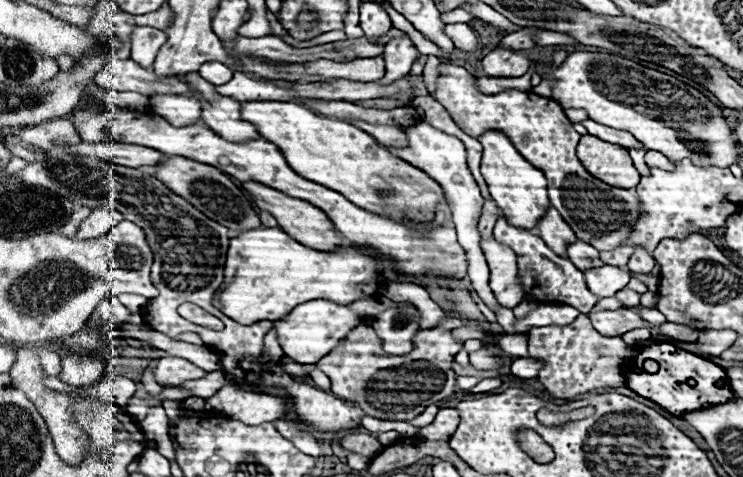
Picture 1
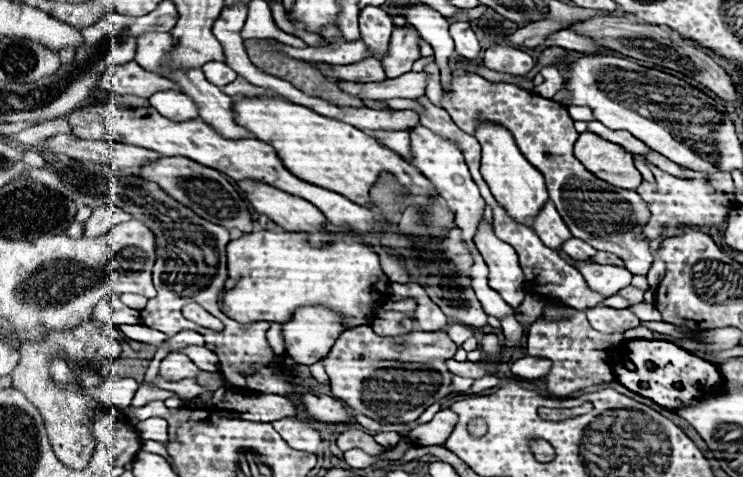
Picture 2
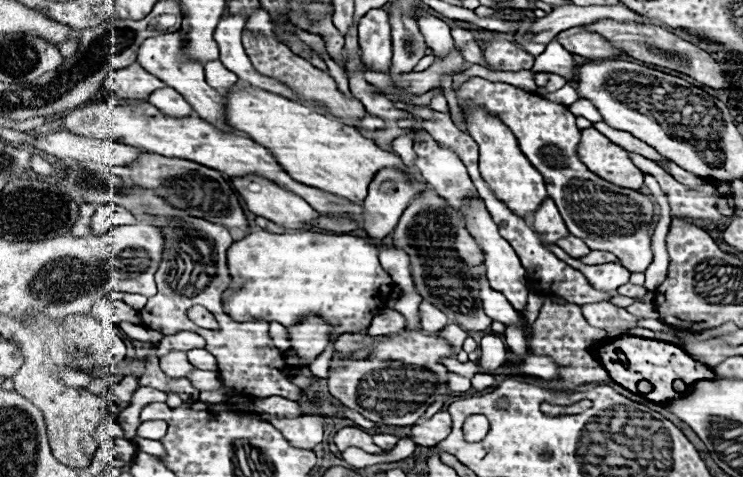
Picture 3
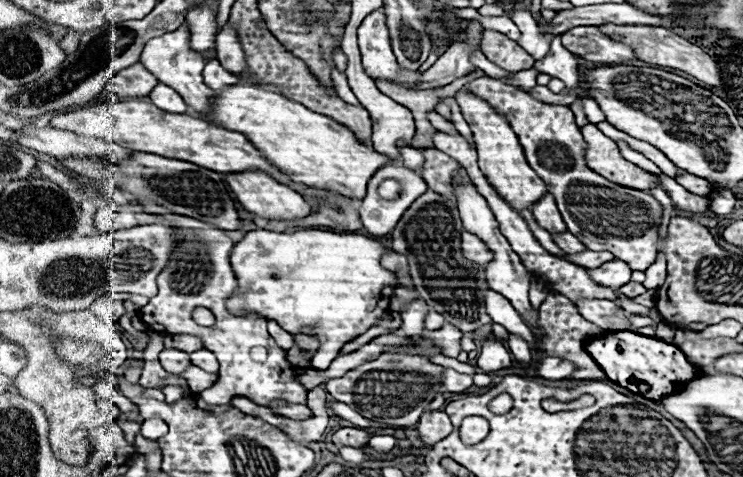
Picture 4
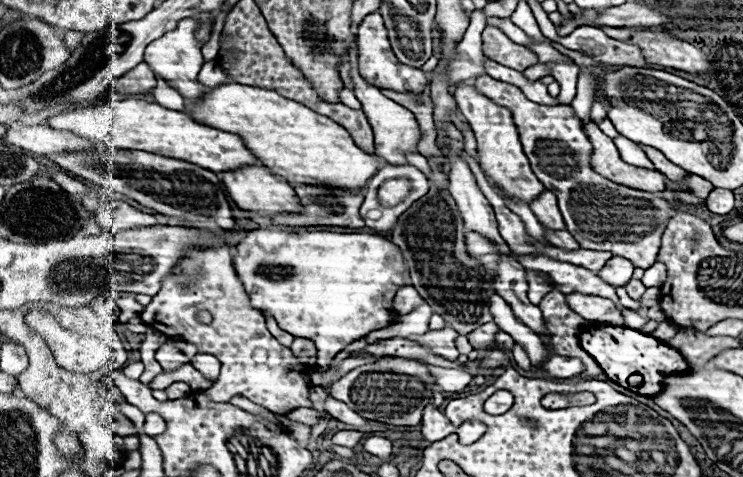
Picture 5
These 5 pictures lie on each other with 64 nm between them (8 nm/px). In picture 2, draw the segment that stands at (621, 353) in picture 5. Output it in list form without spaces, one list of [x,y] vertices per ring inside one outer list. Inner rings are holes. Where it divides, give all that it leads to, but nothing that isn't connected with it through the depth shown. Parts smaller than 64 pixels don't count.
[[[628,340],[624,346],[612,354],[612,370],[620,384],[624,384],[628,390],[654,400],[656,404],[676,410],[682,406],[696,404],[698,398],[702,398],[706,392],[722,392],[726,380],[722,380],[722,374],[718,372],[718,366],[710,364],[708,360],[702,360],[700,356],[682,350],[674,346],[672,342],[664,340]],[[648,362],[656,364],[654,370],[648,368]],[[646,384],[646,388],[642,386]],[[676,384],[682,384],[682,390],[676,388]]]

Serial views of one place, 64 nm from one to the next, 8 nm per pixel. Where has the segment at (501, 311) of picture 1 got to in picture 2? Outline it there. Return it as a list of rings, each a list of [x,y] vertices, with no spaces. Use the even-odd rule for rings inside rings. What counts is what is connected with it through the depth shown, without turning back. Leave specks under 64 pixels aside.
[[[506,316],[506,318],[502,318],[500,322],[502,322],[502,332],[504,332],[506,340],[512,340],[512,342],[520,344],[522,338],[524,338],[524,330],[522,330],[522,326],[516,322],[516,318],[514,318],[514,316]]]

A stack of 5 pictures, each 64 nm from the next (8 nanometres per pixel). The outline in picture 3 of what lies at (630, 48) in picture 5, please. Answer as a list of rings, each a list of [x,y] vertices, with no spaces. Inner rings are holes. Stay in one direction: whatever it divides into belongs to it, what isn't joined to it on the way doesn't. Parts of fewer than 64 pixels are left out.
[[[568,28],[566,32],[560,32],[554,40],[560,42],[568,52],[580,54],[588,60],[608,60],[608,58],[616,58],[624,54],[612,48],[602,36],[588,32],[584,28]]]

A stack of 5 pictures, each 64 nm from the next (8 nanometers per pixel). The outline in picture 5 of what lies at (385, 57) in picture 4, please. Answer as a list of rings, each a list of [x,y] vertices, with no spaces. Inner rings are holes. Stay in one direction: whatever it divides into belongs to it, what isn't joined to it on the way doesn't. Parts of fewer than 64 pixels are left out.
[[[378,12],[366,16],[364,22],[358,26],[356,42],[358,42],[358,70],[366,82],[370,82],[372,86],[378,86],[378,88],[390,88],[396,92],[408,92],[408,94],[416,94],[416,96],[426,90],[426,86],[428,86],[426,72],[422,72],[420,68],[416,70],[416,68],[400,64],[396,60],[396,56],[392,54],[388,34],[384,28],[384,20]]]

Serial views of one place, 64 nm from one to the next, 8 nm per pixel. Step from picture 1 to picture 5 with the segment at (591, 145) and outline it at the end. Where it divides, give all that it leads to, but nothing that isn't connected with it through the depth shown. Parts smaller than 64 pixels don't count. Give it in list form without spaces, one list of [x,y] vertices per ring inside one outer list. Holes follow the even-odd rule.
[[[594,122],[584,124],[584,132],[594,146],[592,168],[598,174],[606,176],[608,180],[612,180],[616,184],[630,186],[634,190],[644,190],[644,192],[666,190],[666,176],[662,176],[656,170],[646,170],[646,168],[626,164],[620,158],[614,142],[608,136],[604,136]]]

